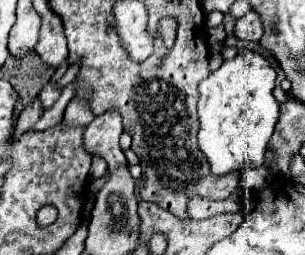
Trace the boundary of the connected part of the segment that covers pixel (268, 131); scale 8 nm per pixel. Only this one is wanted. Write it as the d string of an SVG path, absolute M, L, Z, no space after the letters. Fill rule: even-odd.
M242 49L234 59L226 59L220 69L212 71L200 83L198 143L202 145L202 151L206 153L206 157L210 161L210 169L216 175L224 175L234 169L242 171L242 169L264 165L264 151L268 147L270 135L272 135L274 125L278 123L278 115L280 115L280 103L272 95L274 87L276 87L276 69L262 53L252 51L252 49Z

